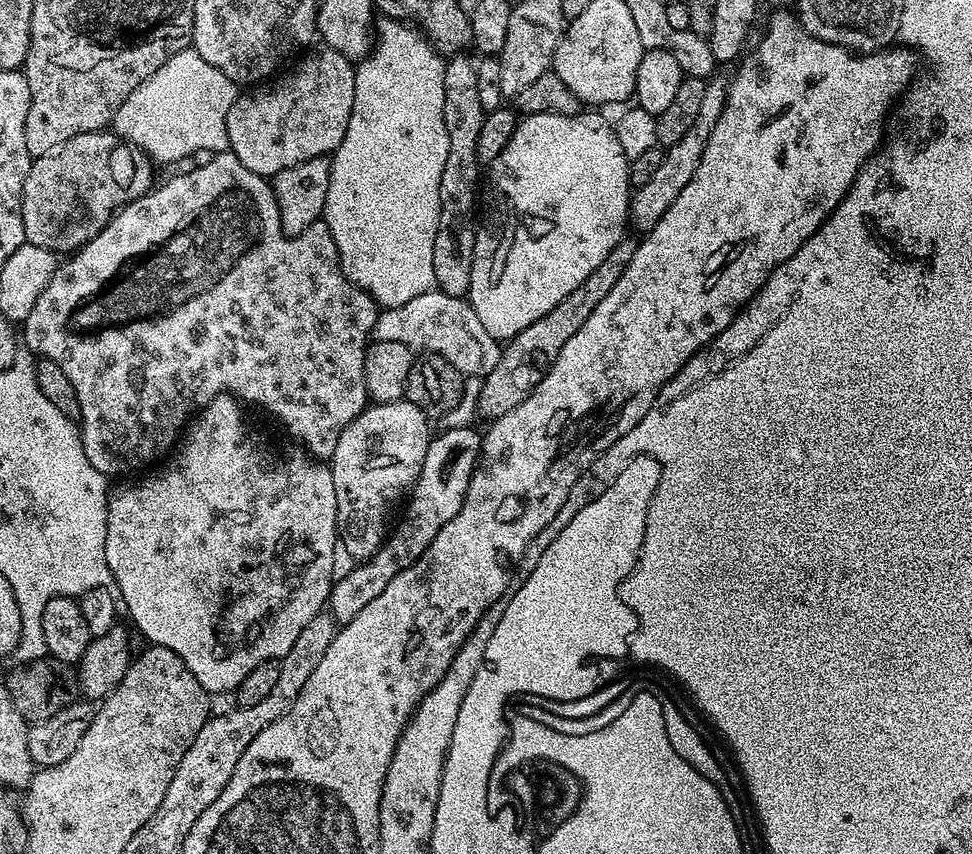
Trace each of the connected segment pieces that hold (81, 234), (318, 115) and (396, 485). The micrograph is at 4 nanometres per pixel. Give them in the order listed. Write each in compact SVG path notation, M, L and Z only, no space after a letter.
M112 130L78 134L62 142L62 146L35 157L26 174L22 190L22 226L25 241L57 254L75 252L83 244L94 239L125 204L152 191L152 167L154 161L148 153L134 144L129 144L127 140L121 140Z
M327 46L319 47L313 47L305 60L297 59L297 64L285 76L277 75L259 86L241 91L234 106L230 106L230 114L226 114L228 148L236 155L238 162L246 166L246 170L254 170L254 174L271 178L276 173L290 166L298 166L310 158L328 156L336 151L342 138L346 138L346 126L350 126L350 114L354 110L356 70L353 61L338 54L338 50Z
M405 398L385 404L372 404L342 430L342 438L338 438L338 446L334 446L334 454L330 458L336 499L336 531L339 540L346 544L356 562L369 560L380 549L390 532L388 515L392 507L409 495L412 485L420 476L430 439L428 424L429 417Z

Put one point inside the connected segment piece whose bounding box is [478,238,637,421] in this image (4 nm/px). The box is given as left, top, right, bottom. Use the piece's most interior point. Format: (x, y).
(524, 360)

